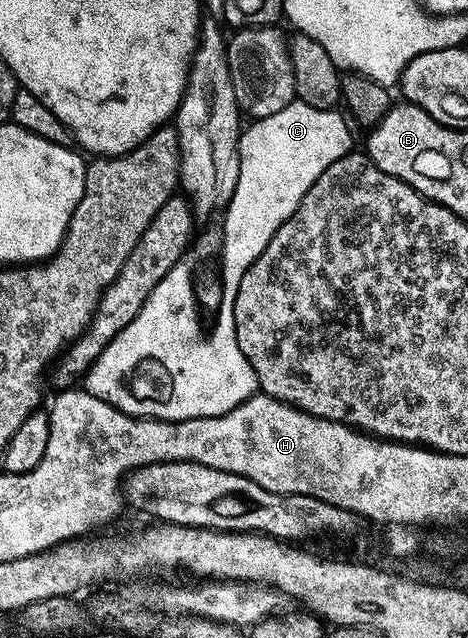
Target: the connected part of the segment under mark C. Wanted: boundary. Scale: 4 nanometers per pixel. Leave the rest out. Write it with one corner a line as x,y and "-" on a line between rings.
298,99
279,111
271,112
266,119
243,132
238,147
241,165
236,190
240,192
240,195
237,195
238,201
244,201
246,195
246,203
250,203
258,211
258,219
260,219
256,221
256,229
260,229
258,241
264,241
262,227
268,231
266,241
270,240
270,233
274,233
274,227
280,230
295,215
304,197
327,169
353,152
355,147
353,147
354,139
350,131
351,124
344,115
342,117
339,113
341,112
337,110
313,109
306,102

